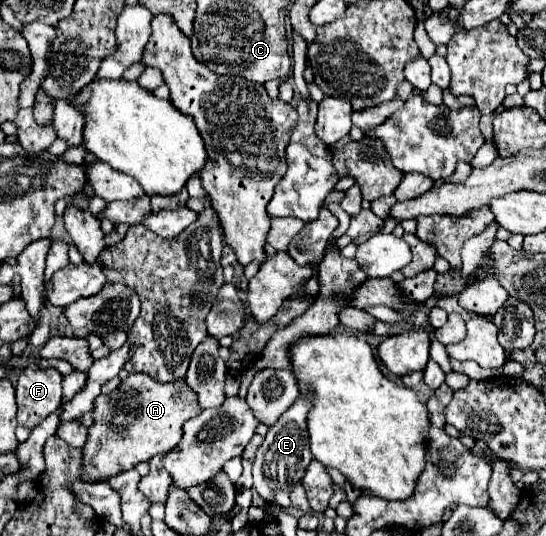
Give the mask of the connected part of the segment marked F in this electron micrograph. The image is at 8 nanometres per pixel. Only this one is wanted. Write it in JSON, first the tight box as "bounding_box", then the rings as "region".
{"bounding_box":[16,362,62,428],"region":[[[32,362],[22,370],[16,382],[18,424],[36,428],[50,412],[56,412],[62,400],[62,374],[56,368],[42,368]]]}

